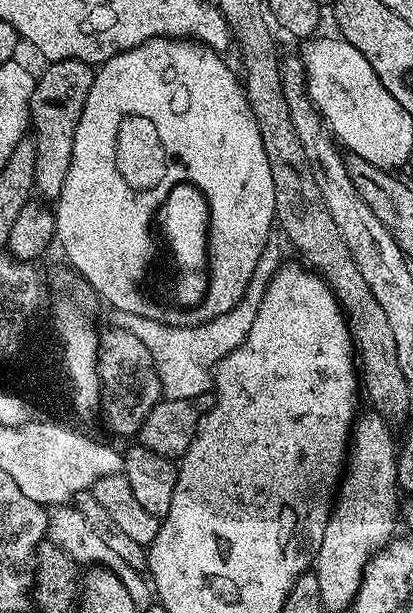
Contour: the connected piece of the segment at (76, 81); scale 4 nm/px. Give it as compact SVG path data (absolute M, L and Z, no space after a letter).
M53 60L46 67L43 73L38 73L31 95L29 128L37 146L35 192L44 201L54 202L59 199L61 186L65 186L65 174L69 174L77 122L81 122L81 110L85 110L89 86L93 86L95 72L92 65L80 60Z

